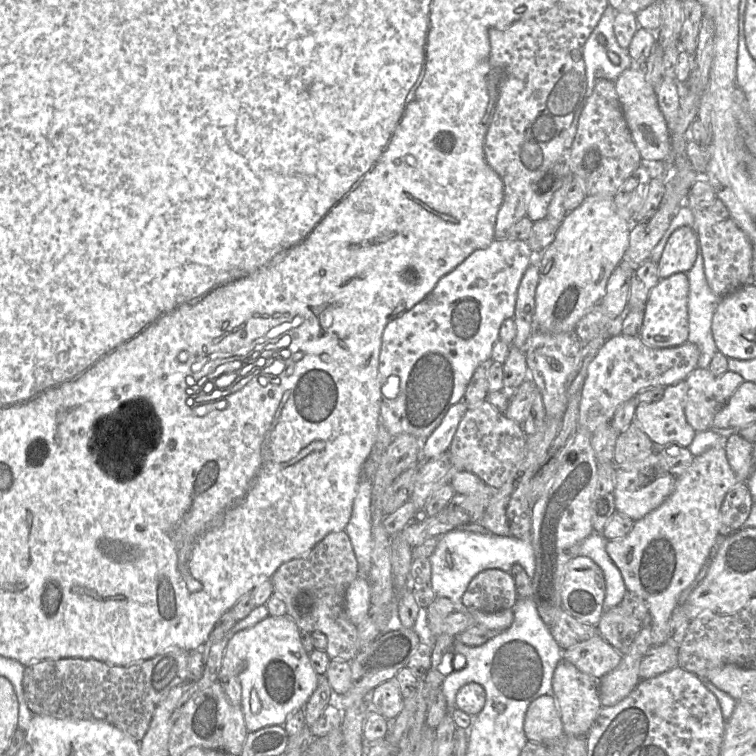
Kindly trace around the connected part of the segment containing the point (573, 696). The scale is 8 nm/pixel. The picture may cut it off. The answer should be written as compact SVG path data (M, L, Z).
M564 659L555 669L552 679L552 695L558 705L564 728L564 737L587 737L602 705L599 697L598 680L581 672Z

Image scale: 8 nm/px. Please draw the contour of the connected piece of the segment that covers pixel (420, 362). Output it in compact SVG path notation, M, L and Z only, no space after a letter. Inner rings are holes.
M511 238L495 239L483 249L471 253L462 263L448 274L444 275L435 285L434 289L410 310L391 320L384 328L382 344L379 355L379 387L380 387L380 420L381 425L393 436L407 433L419 440L425 440L441 423L448 409L463 400L467 385L475 369L485 360L490 359L494 343L499 340L499 329L505 319L512 318L515 313L517 291L520 281L533 261L534 252L529 248L527 241Z

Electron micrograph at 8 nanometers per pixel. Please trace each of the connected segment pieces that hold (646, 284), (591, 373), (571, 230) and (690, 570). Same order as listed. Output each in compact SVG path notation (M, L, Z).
M647 260L635 271L631 279L628 307L644 309L651 289L660 280L657 263Z
M622 333L611 337L598 350L587 368L579 401L578 426L593 433L600 425L610 423L617 408L643 389L667 387L685 381L698 367L699 349L695 344L685 342L669 348L651 348L639 336Z
M613 196L586 197L580 206L566 214L554 241L540 255L539 280L535 290L535 329L550 333L574 330L582 316L600 302L611 273L624 259L632 224L633 219L621 216Z
M714 447L693 458L689 468L676 478L673 492L655 510L640 520L634 521L630 532L616 540L608 540L606 551L623 577L627 591L631 591L648 605L651 615L652 645L666 643L668 624L672 612L678 605L683 590L696 579L706 563L719 534L721 525L720 508L727 492L739 483L726 458L725 449Z

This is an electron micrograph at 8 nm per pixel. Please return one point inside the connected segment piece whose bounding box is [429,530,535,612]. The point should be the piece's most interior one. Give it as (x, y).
(459, 556)

